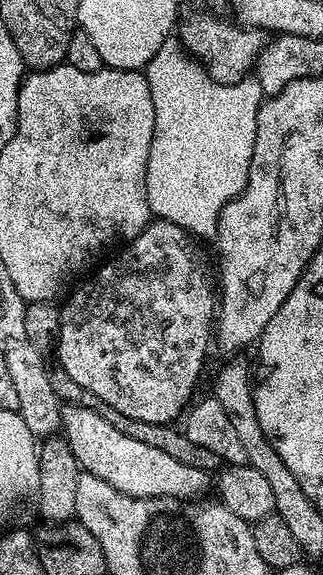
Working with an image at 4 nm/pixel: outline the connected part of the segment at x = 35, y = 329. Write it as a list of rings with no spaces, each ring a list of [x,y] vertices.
[[[30,302],[26,305],[24,341],[30,342],[46,358],[45,370],[49,374],[51,388],[58,400],[71,406],[82,406],[89,409],[90,412],[96,412],[98,416],[103,416],[103,420],[107,420],[107,424],[112,424],[118,432],[123,432],[126,436],[131,436],[143,444],[151,444],[151,448],[160,448],[162,452],[167,452],[167,456],[179,460],[179,464],[191,464],[191,468],[199,468],[206,472],[215,472],[222,467],[221,458],[215,456],[215,452],[187,440],[184,429],[173,424],[147,424],[143,420],[131,420],[131,416],[123,416],[123,412],[115,412],[115,408],[111,408],[111,404],[103,404],[103,400],[99,400],[99,396],[91,396],[91,392],[87,392],[87,388],[79,388],[79,384],[75,384],[75,380],[71,380],[71,376],[67,376],[67,372],[63,372],[59,360],[54,356],[57,353],[57,337],[60,331],[61,311],[53,302]]]

